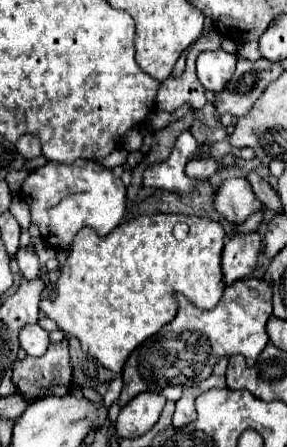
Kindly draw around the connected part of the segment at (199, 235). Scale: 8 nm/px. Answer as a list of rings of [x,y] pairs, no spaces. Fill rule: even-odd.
[[[159,213],[151,217],[135,217],[121,223],[107,237],[99,237],[93,229],[81,229],[75,235],[67,263],[61,267],[57,295],[55,299],[43,299],[41,309],[65,335],[77,337],[87,355],[97,359],[103,367],[119,373],[131,351],[175,317],[177,303],[173,293],[183,293],[199,309],[211,309],[219,303],[225,289],[221,275],[223,245],[225,231],[217,221],[189,215]]]

